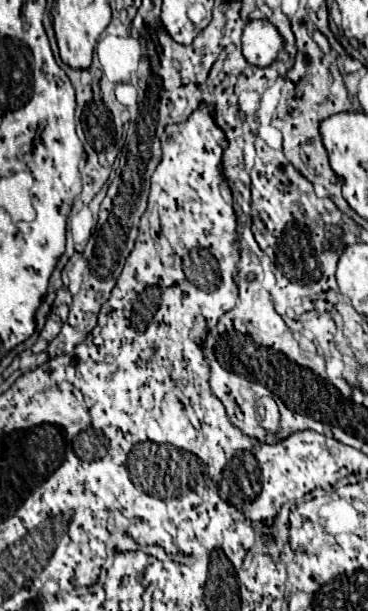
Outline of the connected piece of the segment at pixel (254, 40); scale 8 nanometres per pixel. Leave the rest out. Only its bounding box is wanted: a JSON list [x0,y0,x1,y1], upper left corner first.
[243,20,285,66]

